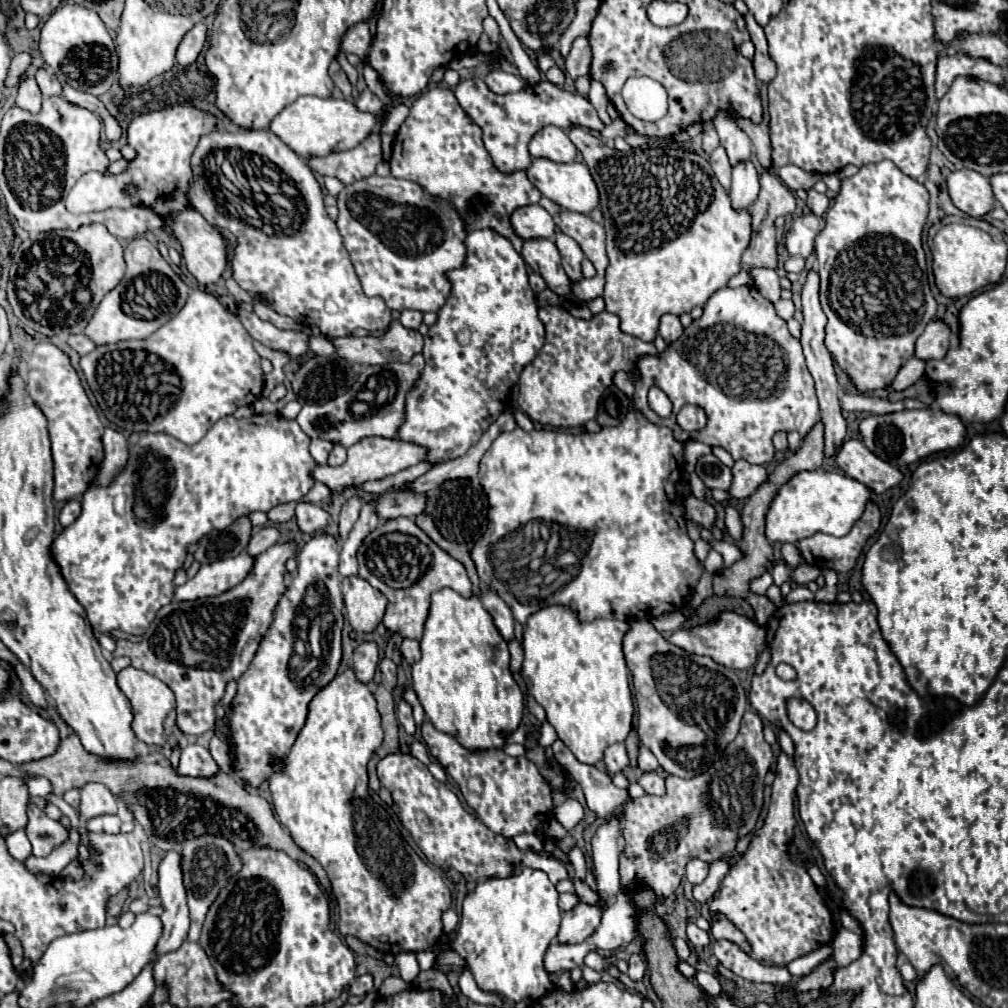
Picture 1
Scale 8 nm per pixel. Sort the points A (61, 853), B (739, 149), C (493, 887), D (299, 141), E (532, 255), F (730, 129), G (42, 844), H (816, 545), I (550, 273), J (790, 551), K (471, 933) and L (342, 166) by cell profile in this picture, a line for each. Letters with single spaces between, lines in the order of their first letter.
A
B F
C K
D
E I
G
H
J
L

